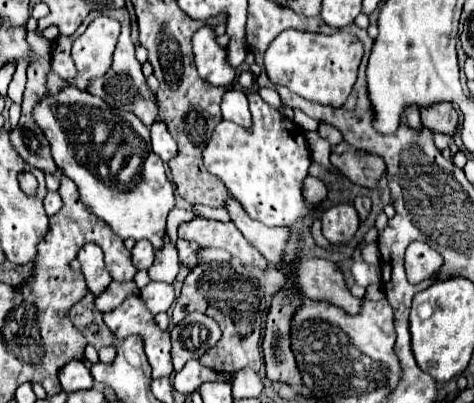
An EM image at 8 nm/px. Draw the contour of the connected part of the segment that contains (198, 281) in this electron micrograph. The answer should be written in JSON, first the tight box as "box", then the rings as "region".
{"box":[172,262,268,374],"region":[[[198,262],[190,274],[184,280],[184,286],[174,302],[172,308],[172,318],[184,318],[186,314],[198,310],[210,318],[214,318],[222,330],[222,338],[206,352],[200,356],[200,362],[220,374],[234,374],[242,368],[252,368],[254,372],[258,372],[262,368],[262,356],[260,356],[260,336],[262,336],[262,328],[264,328],[264,314],[268,310],[268,300],[266,300],[266,290],[264,284],[266,278],[258,274],[258,270],[254,268],[246,268],[240,262]]]}

